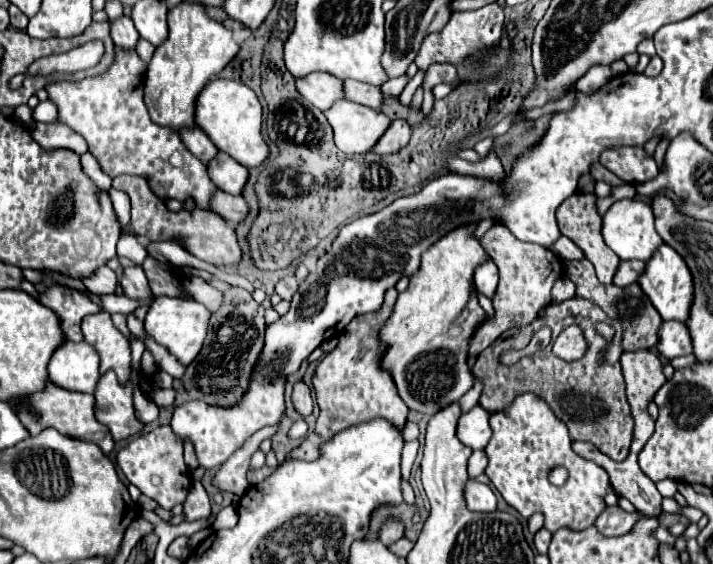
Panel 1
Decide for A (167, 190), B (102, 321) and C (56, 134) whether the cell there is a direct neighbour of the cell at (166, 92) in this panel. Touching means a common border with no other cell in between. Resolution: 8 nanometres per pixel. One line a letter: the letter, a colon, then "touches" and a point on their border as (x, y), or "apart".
A: touches (147, 108)
B: apart
C: apart

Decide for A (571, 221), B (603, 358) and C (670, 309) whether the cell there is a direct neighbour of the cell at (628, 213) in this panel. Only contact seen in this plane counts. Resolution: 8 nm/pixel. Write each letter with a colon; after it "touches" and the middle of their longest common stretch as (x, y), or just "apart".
A: touches (606, 243)
B: apart
C: touches (653, 253)

